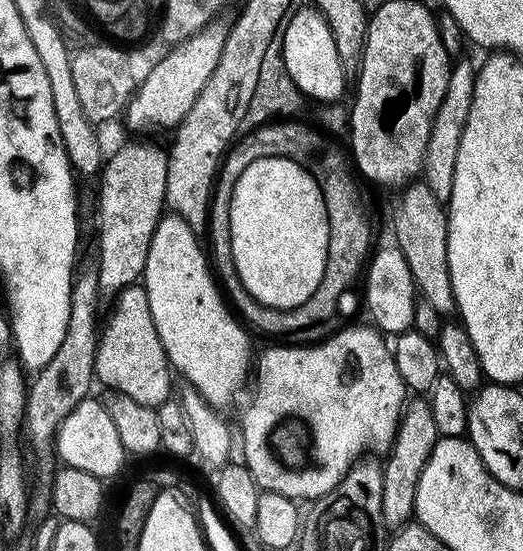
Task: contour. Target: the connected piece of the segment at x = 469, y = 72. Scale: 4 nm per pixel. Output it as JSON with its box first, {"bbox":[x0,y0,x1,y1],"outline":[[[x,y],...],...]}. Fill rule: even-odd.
{"bbox":[422,60,477,202],"outline":[[[460,60],[451,65],[452,73],[448,79],[446,98],[442,98],[442,106],[438,106],[438,114],[432,123],[430,142],[427,155],[424,156],[422,180],[434,190],[434,194],[442,202],[447,202],[452,196],[454,186],[454,168],[458,162],[458,148],[462,146],[462,136],[466,130],[466,122],[470,118],[470,106],[474,98],[474,82],[477,69],[472,68],[468,60]]]}

